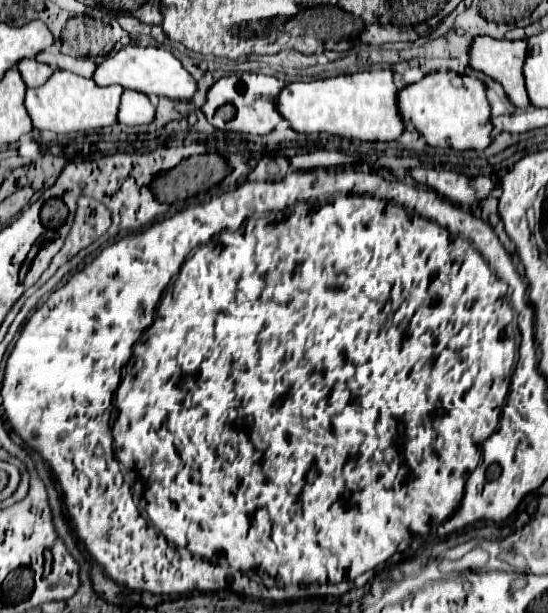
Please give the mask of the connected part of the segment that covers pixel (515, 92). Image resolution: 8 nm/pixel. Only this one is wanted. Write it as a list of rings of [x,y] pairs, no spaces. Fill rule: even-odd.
[[[476,37],[470,49],[470,67],[502,83],[510,101],[516,107],[528,107],[522,63],[526,59],[528,41],[508,41],[492,37]]]

